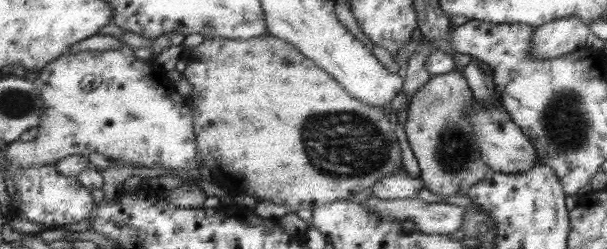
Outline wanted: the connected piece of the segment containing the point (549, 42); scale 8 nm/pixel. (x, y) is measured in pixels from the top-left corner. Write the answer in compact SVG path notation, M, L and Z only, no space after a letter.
M567 16L551 20L550 23L537 27L531 55L541 59L562 56L582 49L590 30L580 17Z

